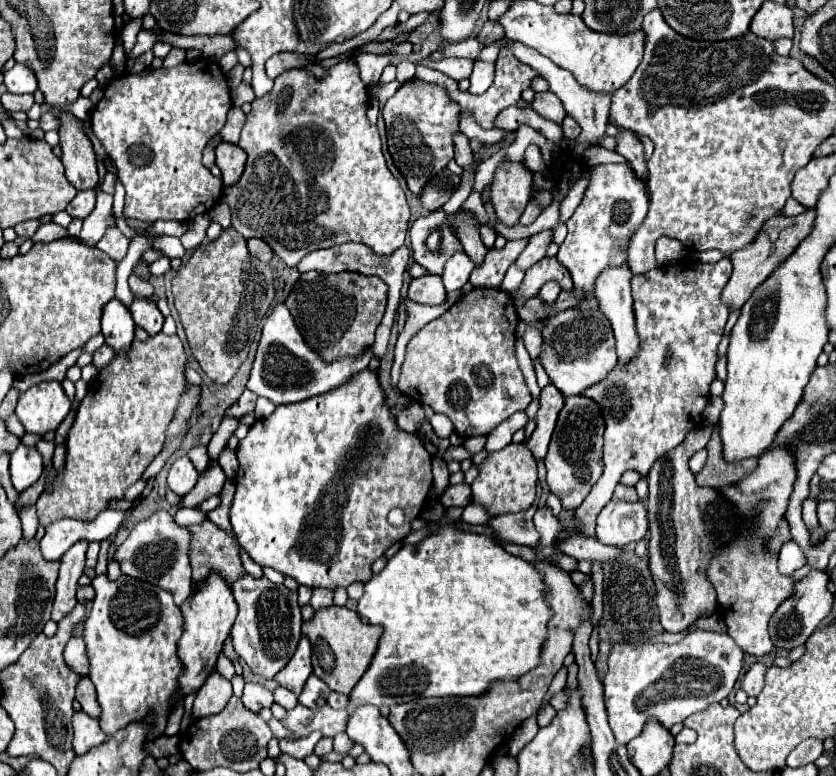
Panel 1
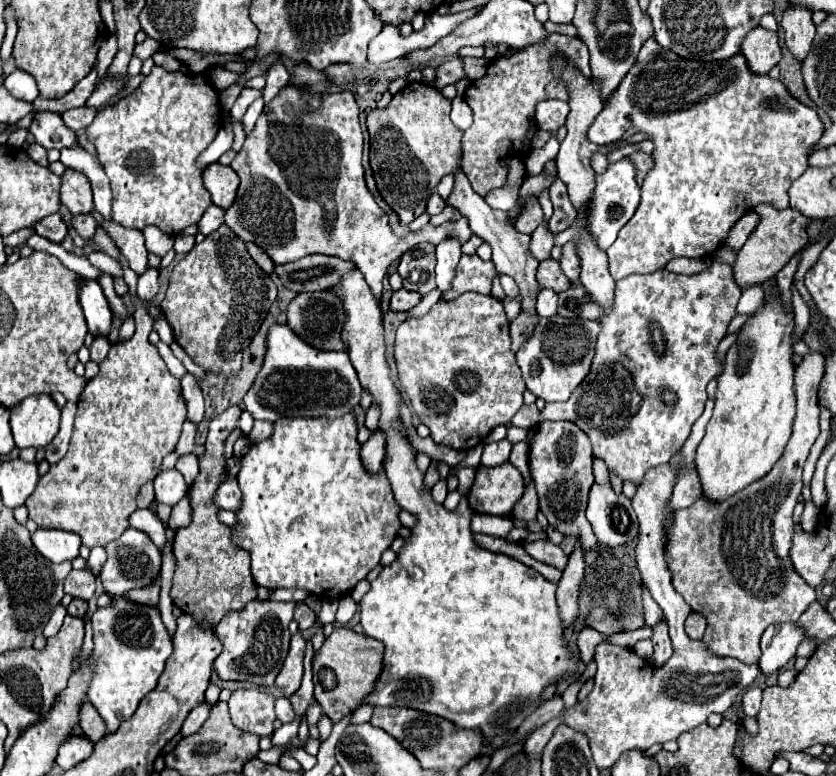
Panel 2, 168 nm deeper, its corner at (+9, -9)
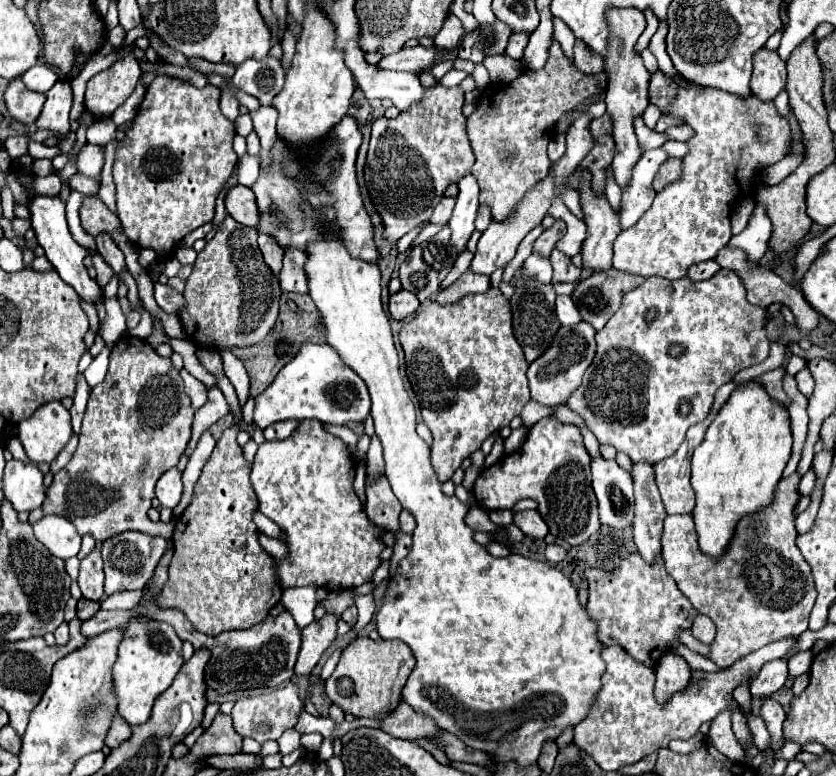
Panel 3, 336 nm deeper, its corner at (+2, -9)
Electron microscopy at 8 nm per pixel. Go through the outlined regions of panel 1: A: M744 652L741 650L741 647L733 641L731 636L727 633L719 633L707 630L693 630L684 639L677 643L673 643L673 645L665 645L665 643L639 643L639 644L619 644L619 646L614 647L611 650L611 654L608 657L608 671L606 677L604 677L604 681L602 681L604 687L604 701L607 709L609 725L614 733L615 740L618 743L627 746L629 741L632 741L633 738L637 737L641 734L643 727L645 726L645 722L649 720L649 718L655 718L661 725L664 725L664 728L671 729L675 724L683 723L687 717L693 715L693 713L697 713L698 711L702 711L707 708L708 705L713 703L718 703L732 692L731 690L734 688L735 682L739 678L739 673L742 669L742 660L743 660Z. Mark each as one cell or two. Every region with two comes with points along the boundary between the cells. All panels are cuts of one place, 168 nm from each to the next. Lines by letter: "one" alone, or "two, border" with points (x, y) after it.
A: one

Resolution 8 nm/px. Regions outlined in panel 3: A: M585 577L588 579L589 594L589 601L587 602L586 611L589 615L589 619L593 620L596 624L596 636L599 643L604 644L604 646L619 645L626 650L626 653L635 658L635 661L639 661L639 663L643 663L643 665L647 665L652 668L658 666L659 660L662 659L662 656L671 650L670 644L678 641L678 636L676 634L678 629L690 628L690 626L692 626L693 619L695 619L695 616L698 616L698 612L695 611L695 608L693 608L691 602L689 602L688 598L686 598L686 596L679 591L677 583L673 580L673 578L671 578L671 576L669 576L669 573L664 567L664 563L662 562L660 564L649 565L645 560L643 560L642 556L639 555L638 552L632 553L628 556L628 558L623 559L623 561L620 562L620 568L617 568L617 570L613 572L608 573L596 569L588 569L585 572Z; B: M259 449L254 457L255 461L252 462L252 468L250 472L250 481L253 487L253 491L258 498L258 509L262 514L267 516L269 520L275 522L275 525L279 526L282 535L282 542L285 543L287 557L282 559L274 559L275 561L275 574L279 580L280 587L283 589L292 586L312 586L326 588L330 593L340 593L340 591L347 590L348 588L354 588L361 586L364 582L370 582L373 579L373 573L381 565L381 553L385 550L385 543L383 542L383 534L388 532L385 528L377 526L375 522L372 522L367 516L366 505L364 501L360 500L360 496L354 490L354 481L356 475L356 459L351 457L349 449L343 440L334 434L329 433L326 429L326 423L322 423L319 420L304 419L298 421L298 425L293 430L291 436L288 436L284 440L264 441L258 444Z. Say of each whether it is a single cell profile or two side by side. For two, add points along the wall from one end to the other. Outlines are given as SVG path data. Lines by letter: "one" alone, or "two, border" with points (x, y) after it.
A: one
B: one

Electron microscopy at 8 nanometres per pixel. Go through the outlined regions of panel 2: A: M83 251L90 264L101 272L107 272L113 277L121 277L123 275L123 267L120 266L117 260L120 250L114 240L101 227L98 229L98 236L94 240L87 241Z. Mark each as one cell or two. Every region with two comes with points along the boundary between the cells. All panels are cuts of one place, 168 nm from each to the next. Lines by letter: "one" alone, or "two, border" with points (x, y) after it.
A: two, border (87, 257), (97, 248), (116, 258)

